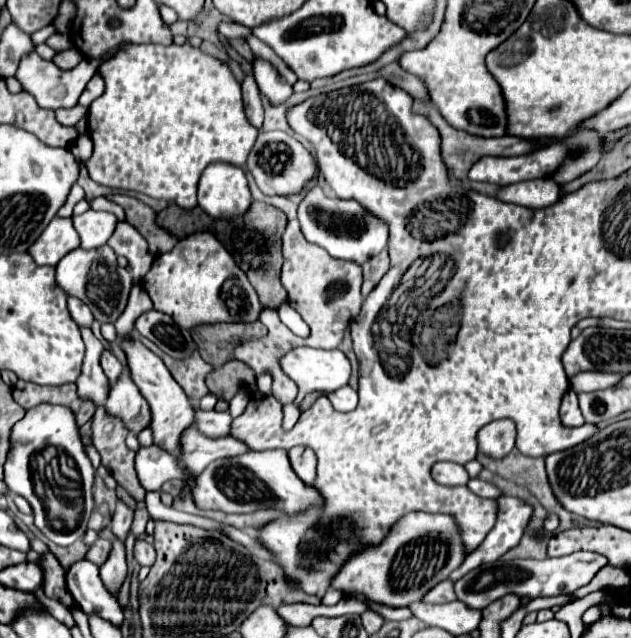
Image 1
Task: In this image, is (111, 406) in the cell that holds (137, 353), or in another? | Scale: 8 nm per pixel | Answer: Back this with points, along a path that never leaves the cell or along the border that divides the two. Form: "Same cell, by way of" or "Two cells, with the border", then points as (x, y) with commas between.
Two cells, with the border (129, 372), (132, 381), (134, 381), (140, 393), (148, 402), (151, 411), (150, 426)

